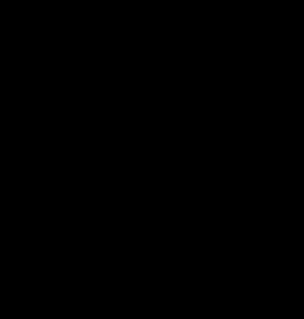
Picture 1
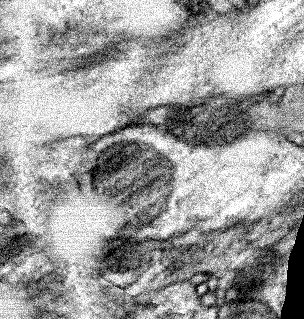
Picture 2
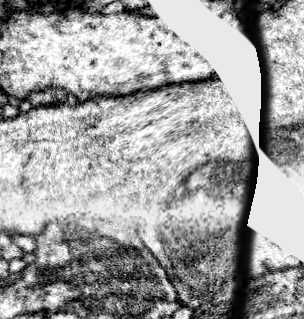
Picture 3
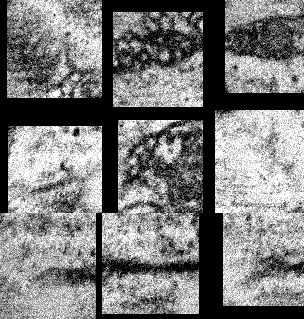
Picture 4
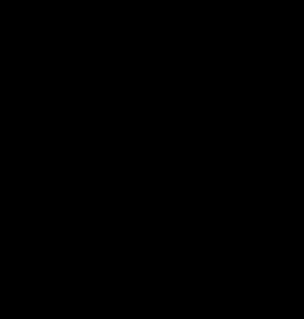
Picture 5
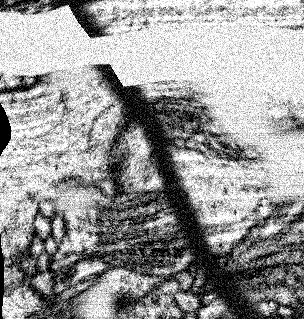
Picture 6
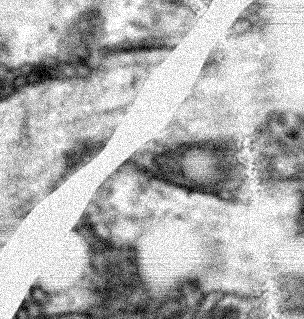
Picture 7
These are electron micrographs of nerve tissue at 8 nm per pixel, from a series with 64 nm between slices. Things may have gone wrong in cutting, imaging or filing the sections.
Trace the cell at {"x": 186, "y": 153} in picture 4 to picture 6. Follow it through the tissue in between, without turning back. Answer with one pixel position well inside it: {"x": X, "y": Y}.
{"x": 131, "y": 234}

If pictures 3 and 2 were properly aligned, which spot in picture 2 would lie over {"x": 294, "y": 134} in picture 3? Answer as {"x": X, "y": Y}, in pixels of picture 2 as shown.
{"x": 242, "y": 105}

